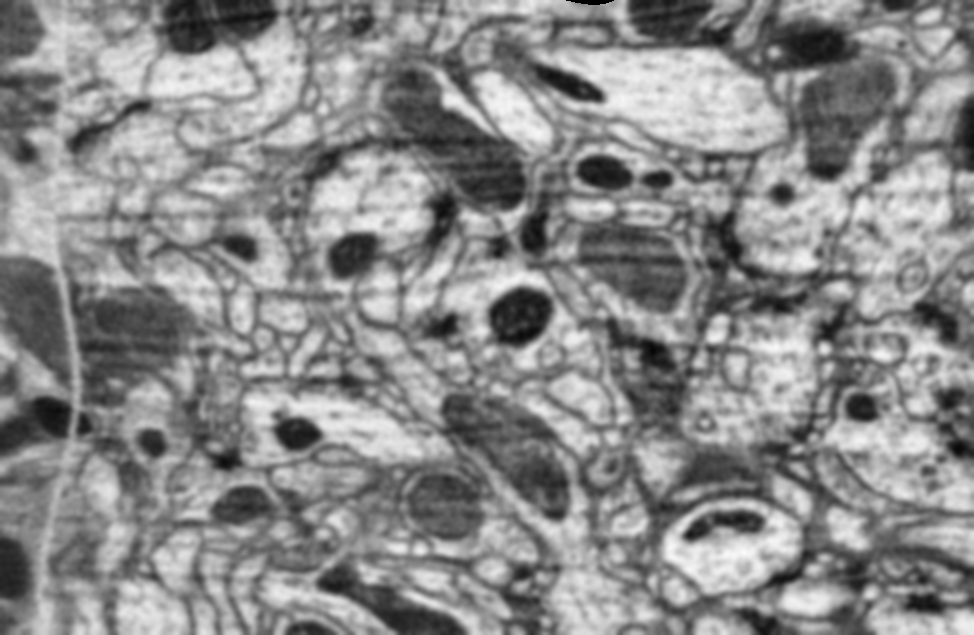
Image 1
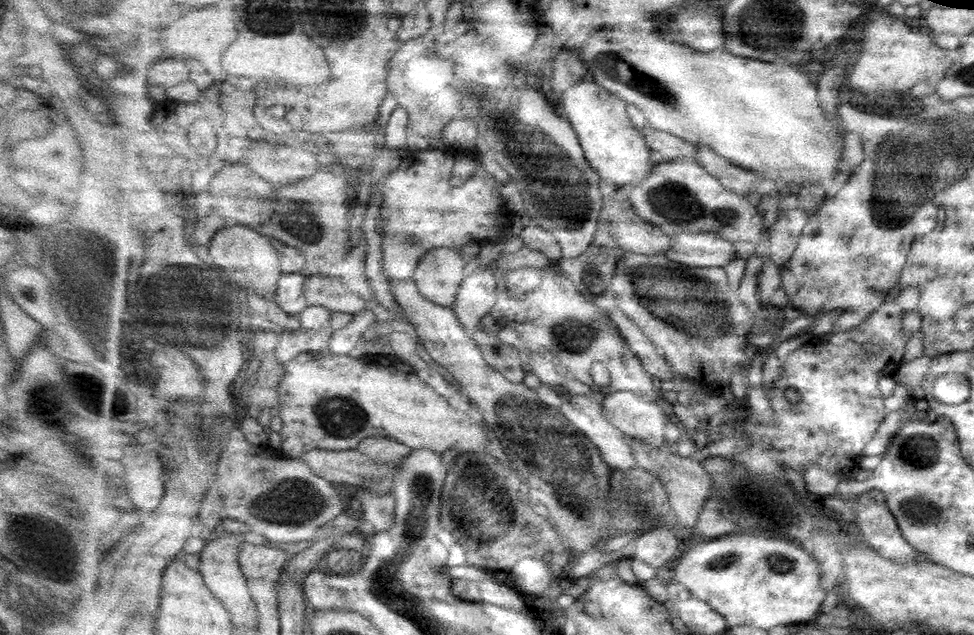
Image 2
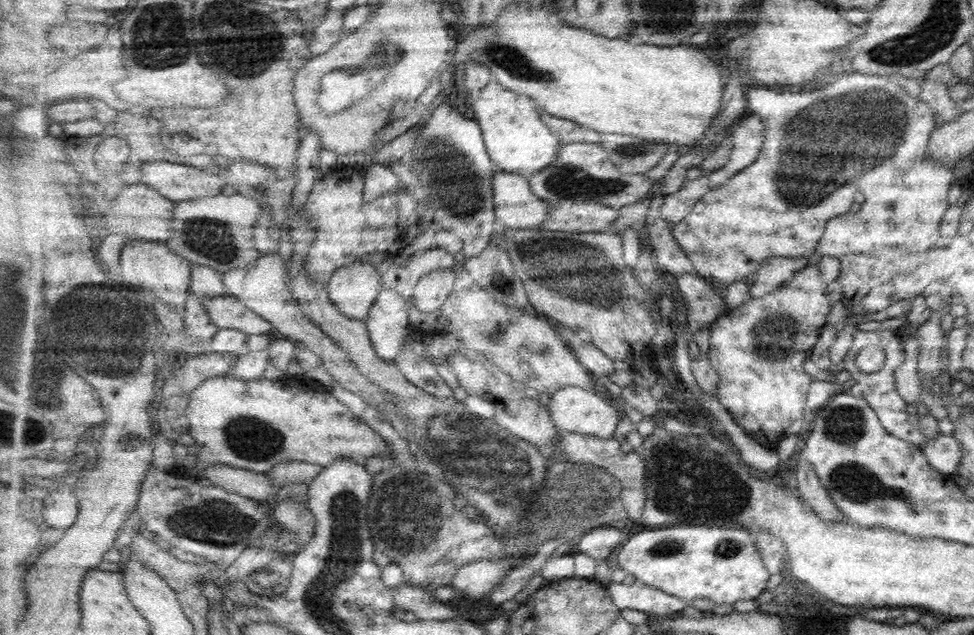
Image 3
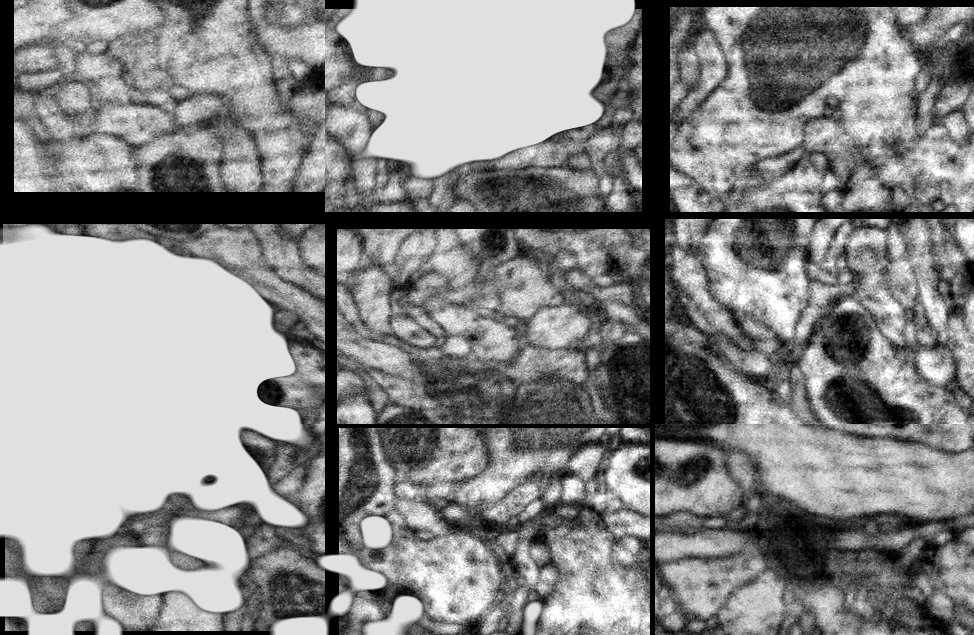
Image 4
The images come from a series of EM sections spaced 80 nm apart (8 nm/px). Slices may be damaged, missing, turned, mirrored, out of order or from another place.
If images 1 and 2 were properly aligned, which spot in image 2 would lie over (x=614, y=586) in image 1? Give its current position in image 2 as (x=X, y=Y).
(x=635, y=602)

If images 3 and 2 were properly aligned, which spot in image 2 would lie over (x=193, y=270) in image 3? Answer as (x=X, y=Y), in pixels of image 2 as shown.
(x=280, y=251)

